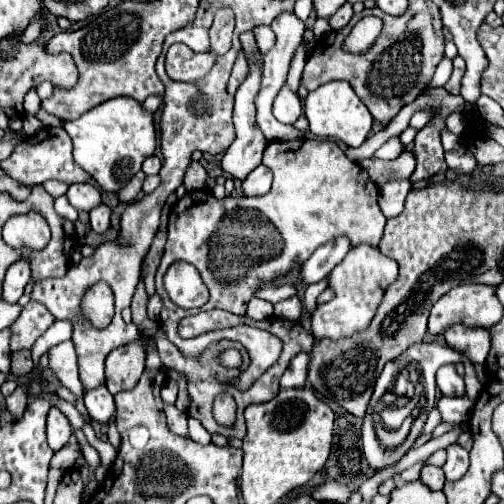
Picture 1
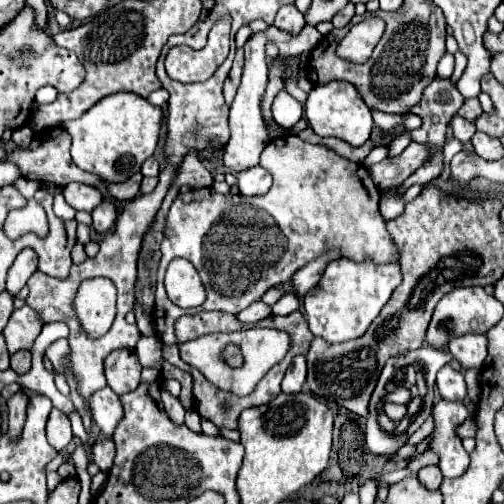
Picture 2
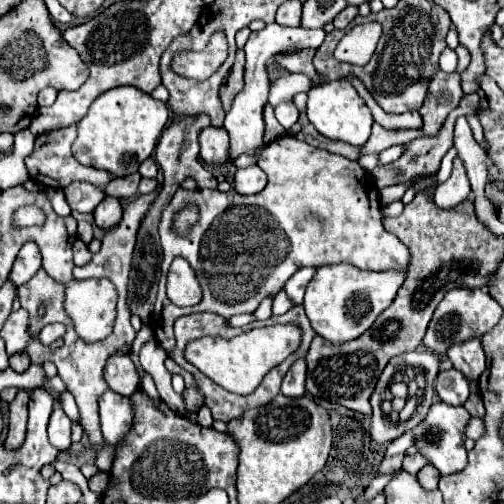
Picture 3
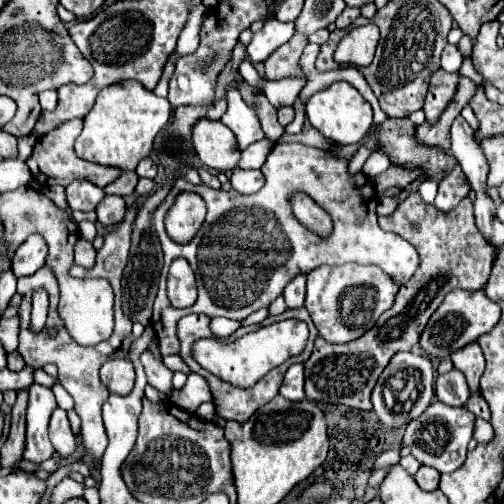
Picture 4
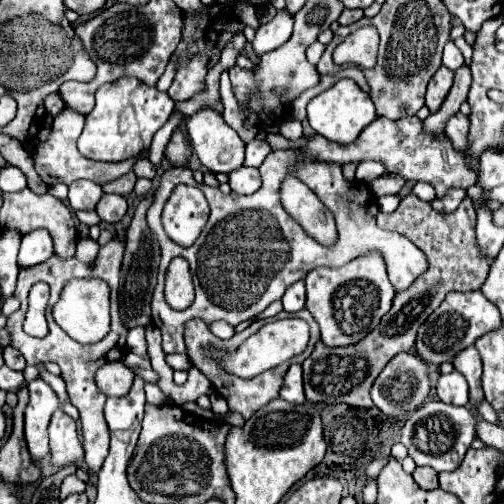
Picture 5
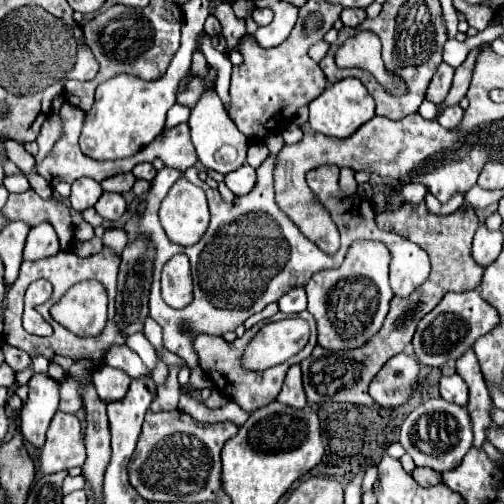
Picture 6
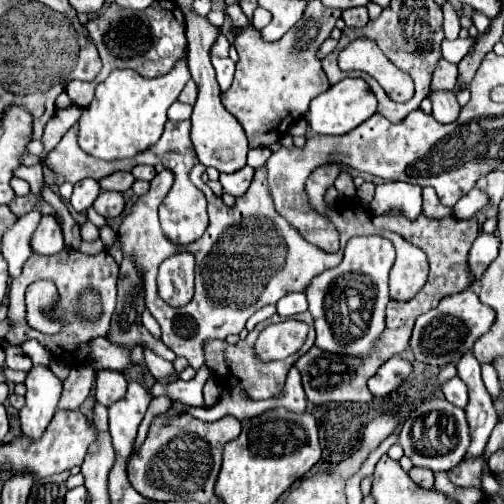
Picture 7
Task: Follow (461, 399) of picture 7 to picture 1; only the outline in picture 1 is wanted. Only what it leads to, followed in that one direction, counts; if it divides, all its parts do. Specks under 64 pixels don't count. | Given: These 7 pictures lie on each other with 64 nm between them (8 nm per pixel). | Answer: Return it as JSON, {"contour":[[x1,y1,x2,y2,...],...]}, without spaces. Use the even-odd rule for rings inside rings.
{"contour":[[444,364,436,372,436,384,438,384,440,392,446,396,462,396,464,394,464,380,456,372,454,364]]}

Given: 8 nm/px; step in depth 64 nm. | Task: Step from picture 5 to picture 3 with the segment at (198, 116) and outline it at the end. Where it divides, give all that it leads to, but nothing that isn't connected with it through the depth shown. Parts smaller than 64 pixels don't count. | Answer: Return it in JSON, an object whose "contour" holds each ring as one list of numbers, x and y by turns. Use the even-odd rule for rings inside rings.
{"contour":[[208,126,200,132,200,158,208,164,228,162,228,132]]}

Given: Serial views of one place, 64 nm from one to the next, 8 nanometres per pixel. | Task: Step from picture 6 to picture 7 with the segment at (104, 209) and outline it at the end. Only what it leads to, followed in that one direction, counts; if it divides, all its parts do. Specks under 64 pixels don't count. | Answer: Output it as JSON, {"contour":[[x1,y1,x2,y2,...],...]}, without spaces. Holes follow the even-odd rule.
{"contour":[[102,192,94,202,94,210,104,218,116,218,124,212,124,198,120,192]]}

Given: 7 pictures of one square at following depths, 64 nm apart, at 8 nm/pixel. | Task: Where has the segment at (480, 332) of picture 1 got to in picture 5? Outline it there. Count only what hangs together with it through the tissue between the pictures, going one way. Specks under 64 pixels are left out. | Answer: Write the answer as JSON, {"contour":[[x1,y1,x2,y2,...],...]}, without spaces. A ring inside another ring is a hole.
{"contour":[[472,346,472,348,464,350,464,352,458,352,458,356,454,356,452,364,468,380,468,386,470,386,470,410,480,420,480,416,478,416,478,412,474,408,480,400,484,400,484,392,482,392,482,384,480,384,480,376,482,376,482,360,480,360,480,354]]}

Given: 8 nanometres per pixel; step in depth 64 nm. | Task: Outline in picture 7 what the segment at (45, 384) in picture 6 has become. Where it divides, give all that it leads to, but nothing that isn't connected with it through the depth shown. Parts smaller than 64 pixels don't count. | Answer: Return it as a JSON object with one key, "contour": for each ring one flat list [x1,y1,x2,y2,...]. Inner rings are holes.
{"contour":[[34,366,26,378,26,404,20,410,20,428,32,440,38,440,50,424,62,394,62,382,46,366]]}

